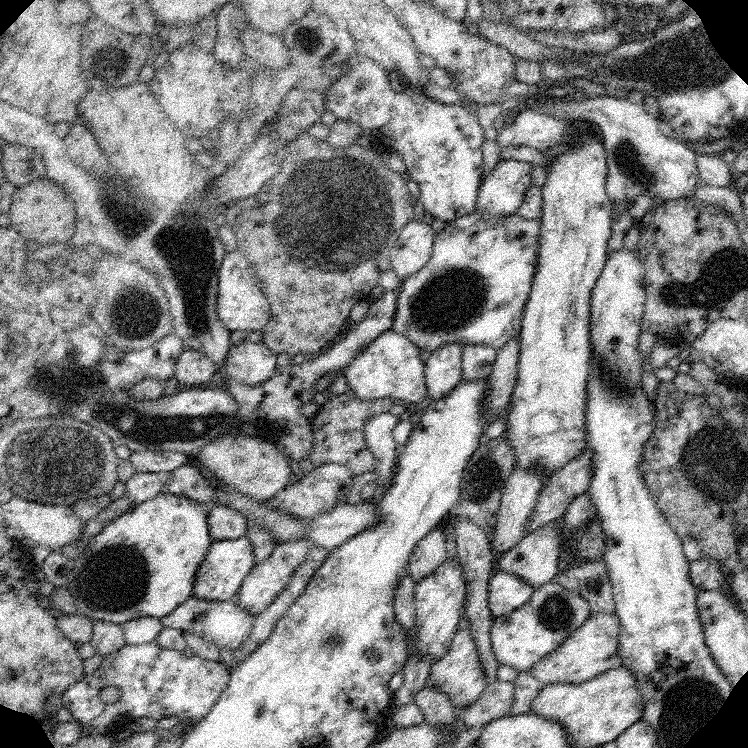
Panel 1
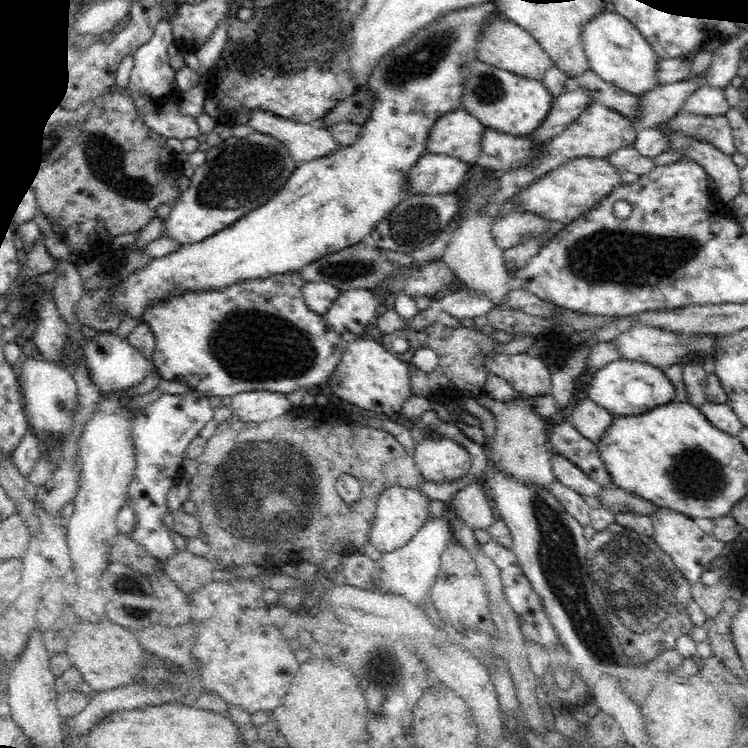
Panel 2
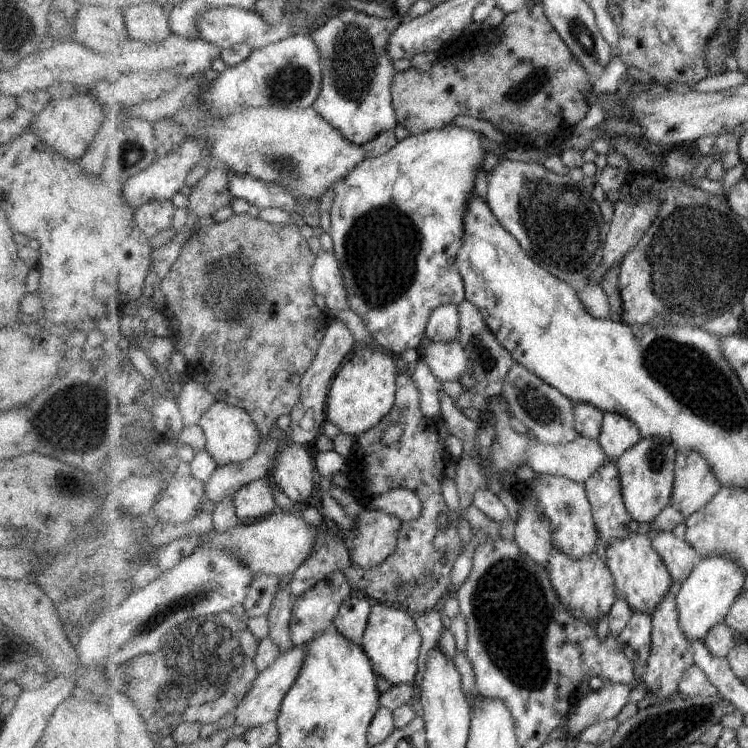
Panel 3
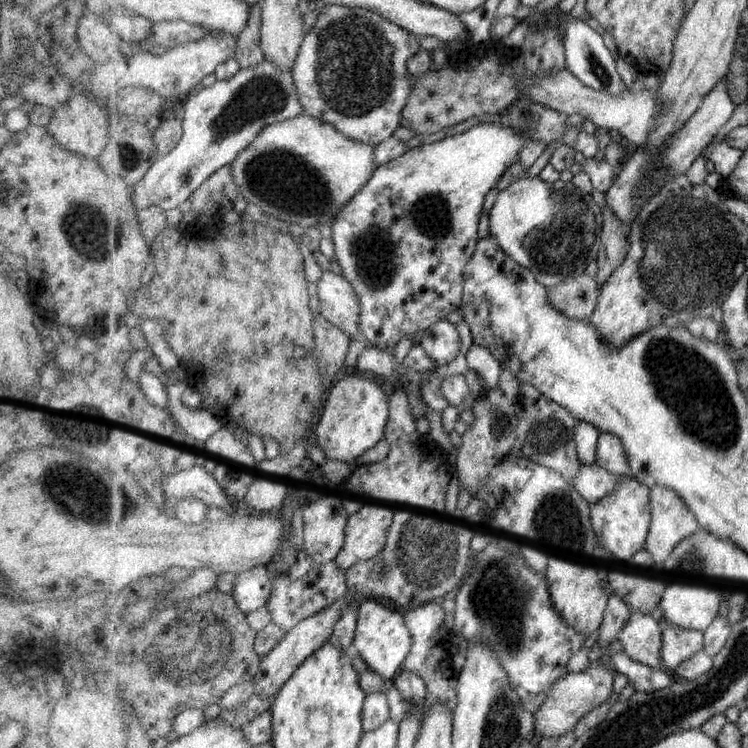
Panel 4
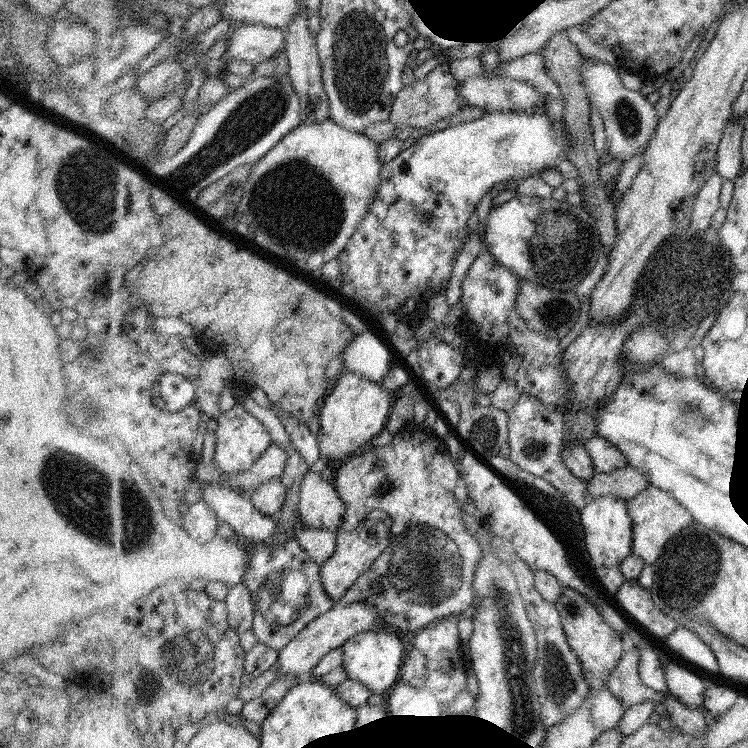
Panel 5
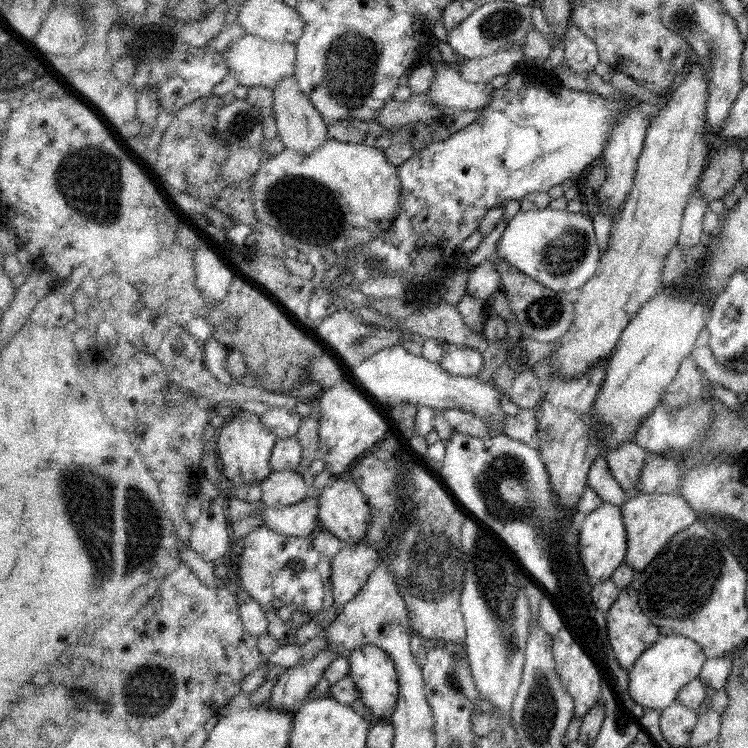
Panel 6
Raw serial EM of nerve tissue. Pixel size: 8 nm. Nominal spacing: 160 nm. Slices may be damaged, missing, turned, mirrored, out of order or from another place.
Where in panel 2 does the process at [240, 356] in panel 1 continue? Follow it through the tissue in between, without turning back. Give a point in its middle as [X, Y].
[441, 459]

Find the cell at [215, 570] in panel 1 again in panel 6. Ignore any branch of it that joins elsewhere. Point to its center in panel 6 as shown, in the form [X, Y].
[375, 671]

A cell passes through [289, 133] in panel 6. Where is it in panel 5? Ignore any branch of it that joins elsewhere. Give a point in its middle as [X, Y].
[306, 66]

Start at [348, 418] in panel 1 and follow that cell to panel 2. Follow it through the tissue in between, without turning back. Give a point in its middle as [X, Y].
[463, 349]

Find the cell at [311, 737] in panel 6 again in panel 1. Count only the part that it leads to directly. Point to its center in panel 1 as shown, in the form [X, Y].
[145, 564]

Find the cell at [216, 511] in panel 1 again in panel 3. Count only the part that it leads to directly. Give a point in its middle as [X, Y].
[355, 613]

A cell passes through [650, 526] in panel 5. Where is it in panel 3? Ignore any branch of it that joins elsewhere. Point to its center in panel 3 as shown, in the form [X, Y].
[697, 485]

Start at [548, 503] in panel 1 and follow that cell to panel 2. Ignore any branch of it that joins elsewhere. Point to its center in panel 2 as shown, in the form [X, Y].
[309, 139]

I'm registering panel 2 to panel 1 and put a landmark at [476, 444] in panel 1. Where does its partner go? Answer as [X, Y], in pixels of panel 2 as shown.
[374, 253]

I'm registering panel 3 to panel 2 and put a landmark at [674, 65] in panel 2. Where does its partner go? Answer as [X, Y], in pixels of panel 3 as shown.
[719, 623]

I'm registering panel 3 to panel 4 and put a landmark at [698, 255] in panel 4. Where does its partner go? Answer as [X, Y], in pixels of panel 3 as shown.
[706, 269]

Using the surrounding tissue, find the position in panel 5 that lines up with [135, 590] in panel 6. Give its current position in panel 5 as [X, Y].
[135, 589]

